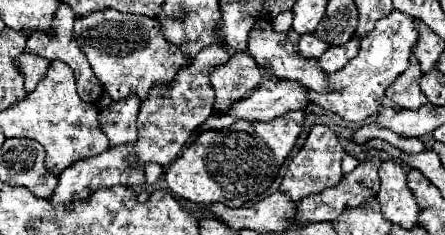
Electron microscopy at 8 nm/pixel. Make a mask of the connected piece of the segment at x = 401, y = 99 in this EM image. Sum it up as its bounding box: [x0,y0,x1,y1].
[385,56,427,110]

